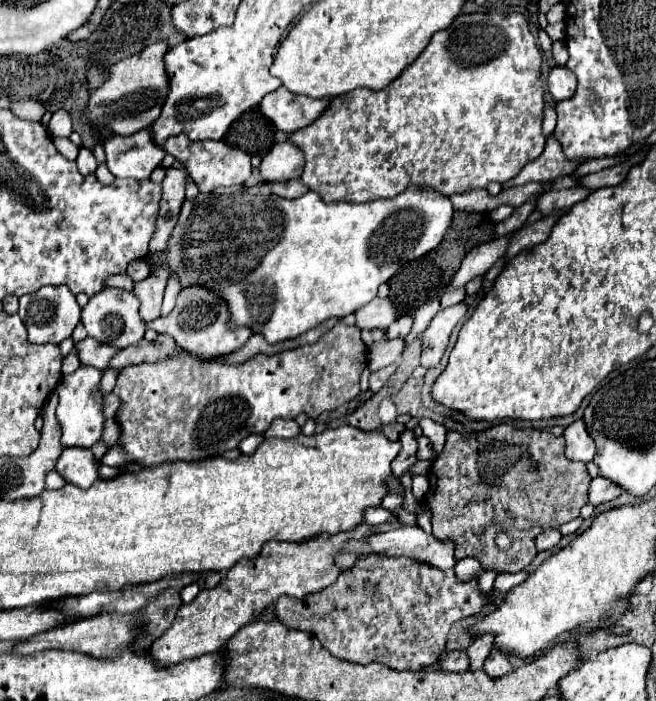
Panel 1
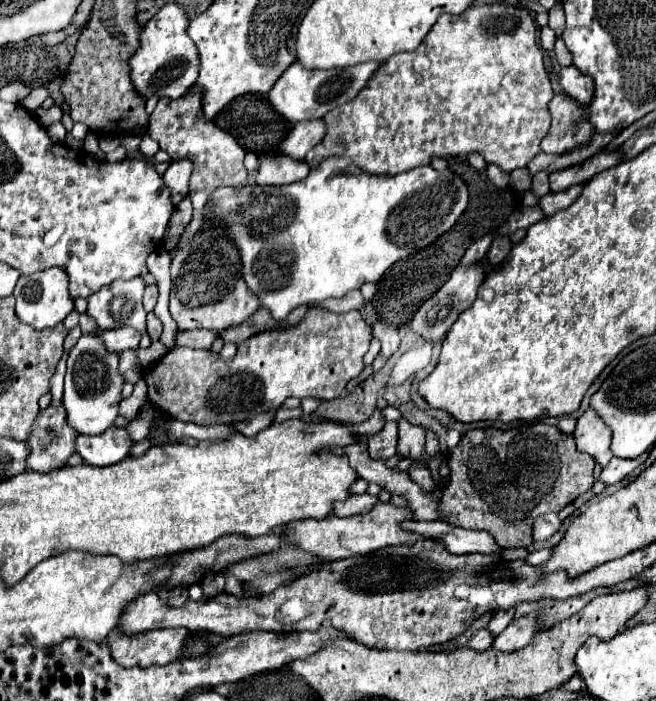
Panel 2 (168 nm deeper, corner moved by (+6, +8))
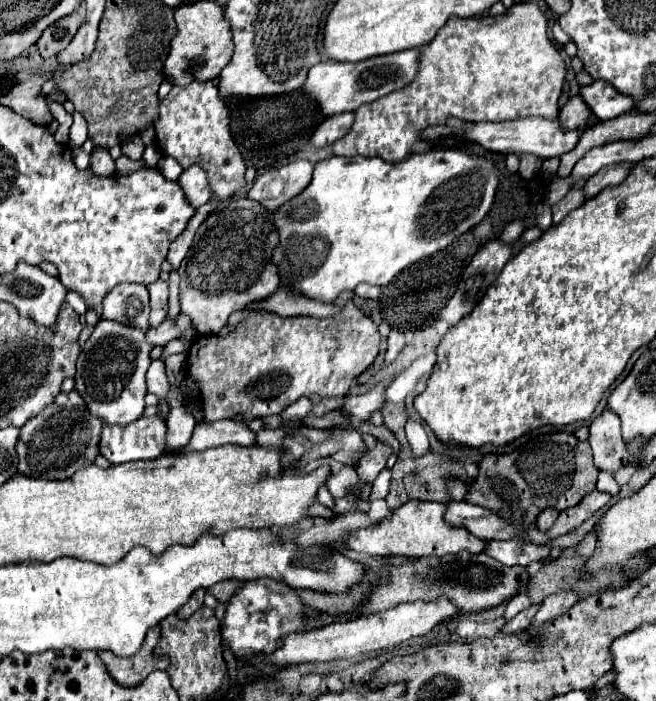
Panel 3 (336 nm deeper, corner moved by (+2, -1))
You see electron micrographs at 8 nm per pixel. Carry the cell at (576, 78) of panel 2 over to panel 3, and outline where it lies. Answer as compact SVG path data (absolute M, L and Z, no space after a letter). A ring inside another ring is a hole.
M595 80L587 86L581 86L579 96L585 100L585 104L599 120L617 118L629 112L629 108L633 108L633 102L627 96L621 96L609 84L605 84L605 80Z

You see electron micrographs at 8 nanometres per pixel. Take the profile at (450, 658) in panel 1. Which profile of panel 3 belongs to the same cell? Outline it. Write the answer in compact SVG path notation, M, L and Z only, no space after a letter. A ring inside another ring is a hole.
M531 606L531 608L527 608L525 612L521 612L519 616L511 618L511 620L501 628L501 634L517 634L517 632L523 632L523 630L527 628L529 620L533 620L537 608L539 608L539 606Z

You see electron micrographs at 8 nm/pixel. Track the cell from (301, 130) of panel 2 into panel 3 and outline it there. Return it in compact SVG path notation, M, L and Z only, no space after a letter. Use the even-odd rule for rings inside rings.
M343 112L333 118L329 116L315 128L311 142L315 144L315 148L331 146L335 140L339 140L341 136L345 136L349 132L351 124L353 124L353 112Z

